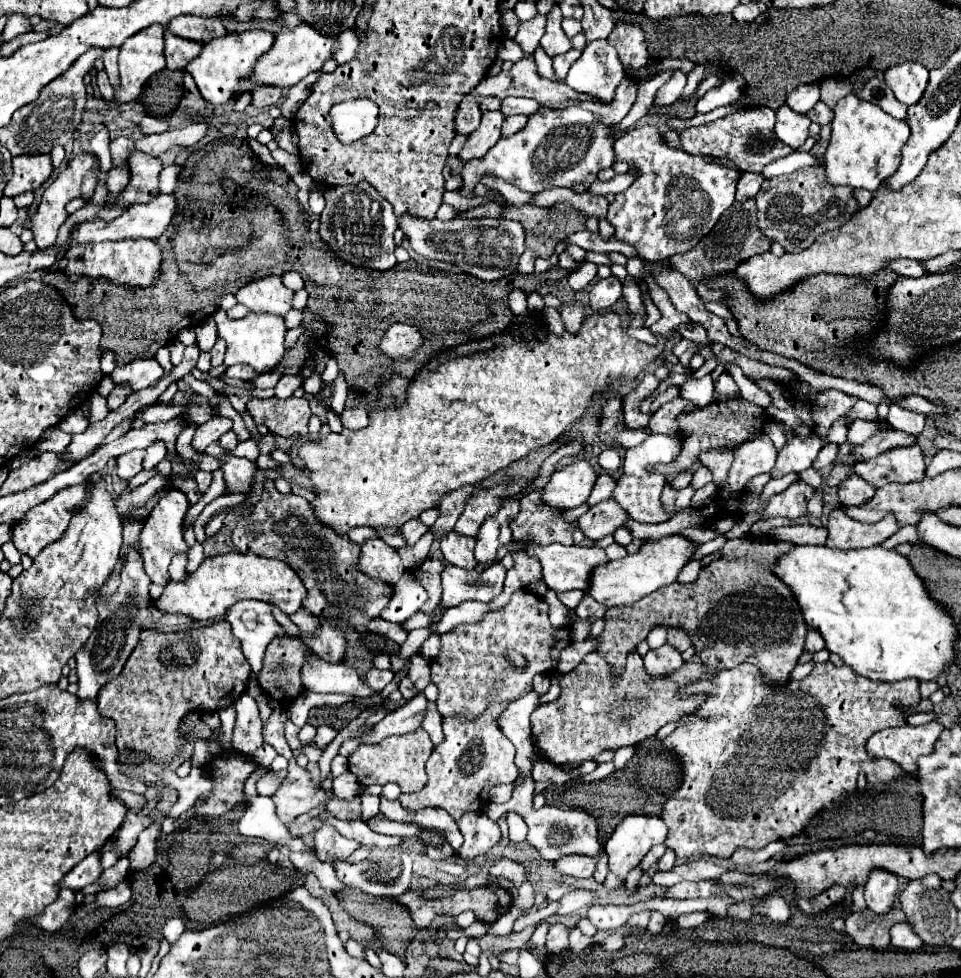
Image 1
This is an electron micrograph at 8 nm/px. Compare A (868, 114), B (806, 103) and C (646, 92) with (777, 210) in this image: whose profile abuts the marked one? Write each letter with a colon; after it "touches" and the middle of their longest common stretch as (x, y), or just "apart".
A: touches (834, 185)
B: apart
C: apart

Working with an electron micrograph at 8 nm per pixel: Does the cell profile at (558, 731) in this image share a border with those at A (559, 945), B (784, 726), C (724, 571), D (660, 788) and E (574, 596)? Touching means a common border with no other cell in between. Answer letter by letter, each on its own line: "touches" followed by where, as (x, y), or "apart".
A: apart
B: touches (694, 694)
C: touches (601, 656)
D: touches (644, 739)
E: apart

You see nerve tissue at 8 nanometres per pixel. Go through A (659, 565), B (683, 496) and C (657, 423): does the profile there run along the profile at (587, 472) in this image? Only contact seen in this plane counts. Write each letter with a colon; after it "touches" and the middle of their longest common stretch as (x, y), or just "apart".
A: apart
B: apart
C: apart

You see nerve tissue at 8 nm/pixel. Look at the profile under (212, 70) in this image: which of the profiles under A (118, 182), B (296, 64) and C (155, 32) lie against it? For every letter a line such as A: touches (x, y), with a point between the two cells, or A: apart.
A: apart
B: touches (254, 64)
C: apart

